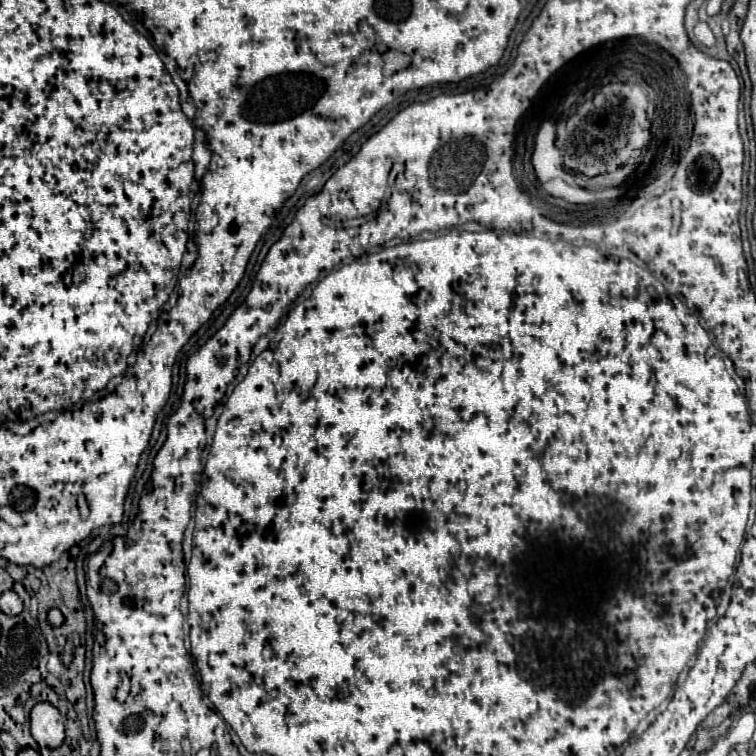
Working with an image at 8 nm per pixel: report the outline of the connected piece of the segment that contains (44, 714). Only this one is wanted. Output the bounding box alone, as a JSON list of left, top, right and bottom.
[30,702,64,748]

